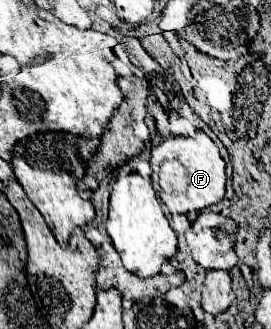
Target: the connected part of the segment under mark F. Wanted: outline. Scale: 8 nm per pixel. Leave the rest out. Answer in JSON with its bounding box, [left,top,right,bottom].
[150,130,226,214]

